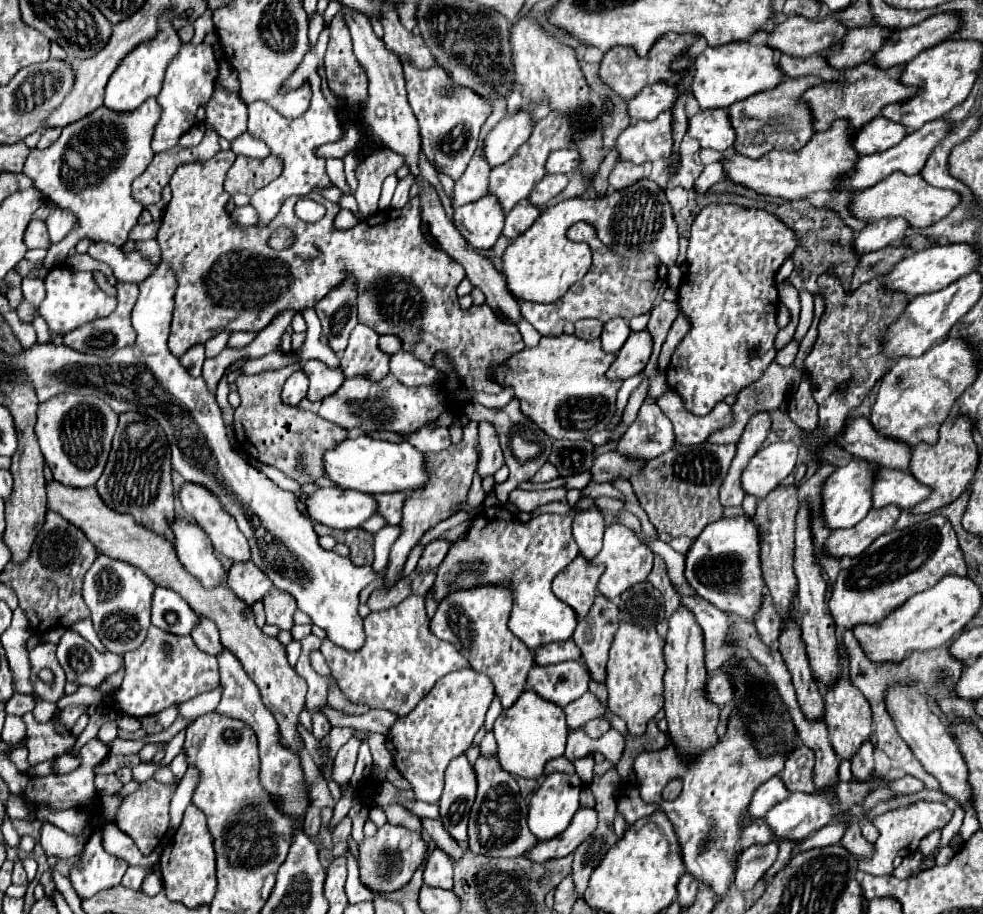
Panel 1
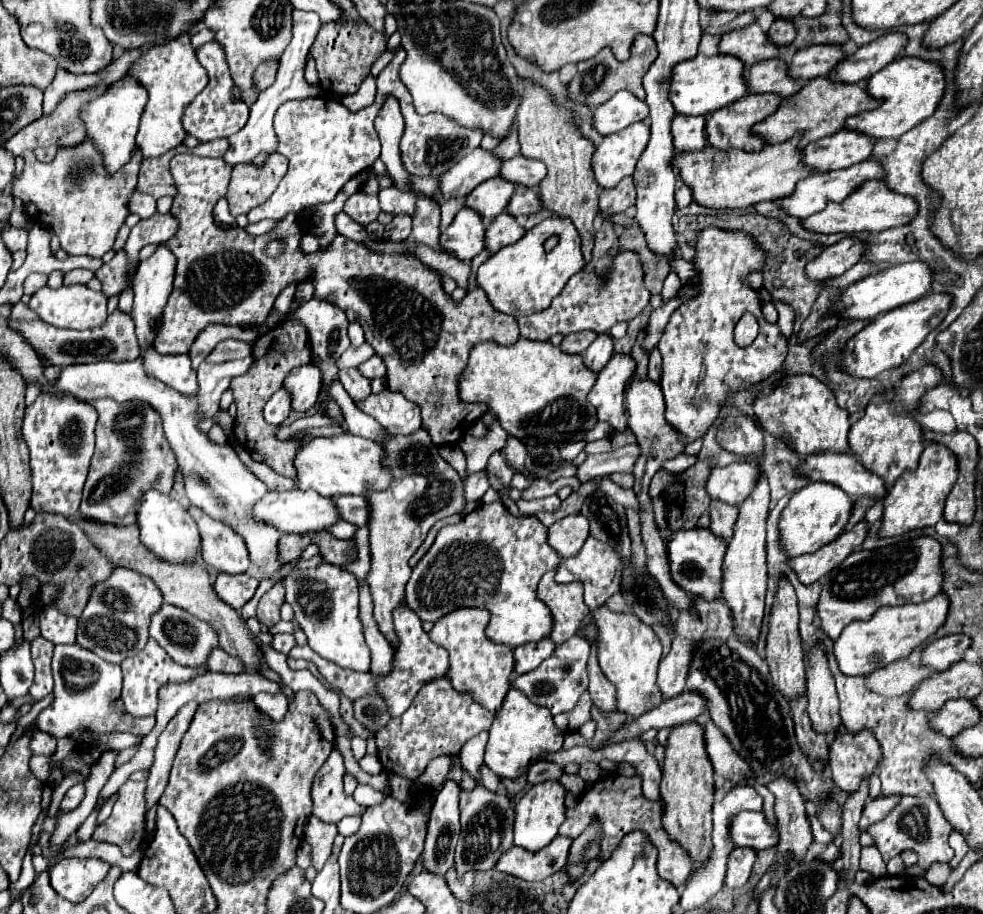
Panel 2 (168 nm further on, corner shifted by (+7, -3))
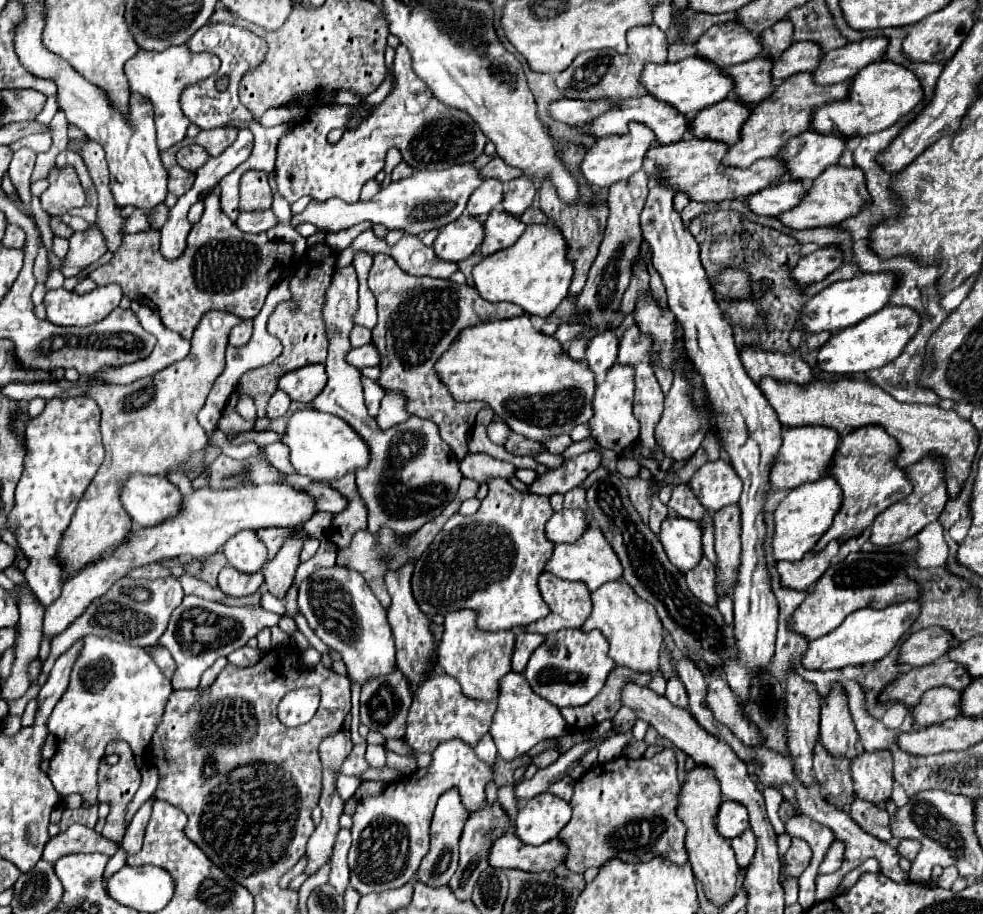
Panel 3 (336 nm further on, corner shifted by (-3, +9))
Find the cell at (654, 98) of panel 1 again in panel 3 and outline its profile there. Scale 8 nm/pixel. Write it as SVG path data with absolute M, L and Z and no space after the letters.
M561 96L557 102L551 104L549 112L555 120L561 120L565 124L571 126L581 126L587 124L589 120L595 120L597 116L609 112L609 108L613 108L611 100L593 100L593 102L585 102L585 100L571 100Z

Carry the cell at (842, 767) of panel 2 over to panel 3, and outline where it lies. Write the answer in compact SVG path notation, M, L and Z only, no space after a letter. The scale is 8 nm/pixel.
M889 750L863 752L851 762L851 778L857 796L883 804L891 796L893 756Z

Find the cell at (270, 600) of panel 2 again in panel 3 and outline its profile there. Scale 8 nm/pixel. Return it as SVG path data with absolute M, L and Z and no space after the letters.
M289 540L289 544L285 544L285 548L281 548L281 552L277 552L277 556L263 568L267 588L279 600L285 598L287 590L293 584L293 576L299 566L301 546L301 540Z

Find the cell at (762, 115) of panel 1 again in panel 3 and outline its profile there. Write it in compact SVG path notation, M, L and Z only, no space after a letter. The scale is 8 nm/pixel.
M721 100L721 104L713 104L713 108L701 110L691 120L691 132L697 138L725 140L727 144L737 144L741 140L741 128L745 120L749 120L749 112L753 112L751 104L743 104L741 100Z

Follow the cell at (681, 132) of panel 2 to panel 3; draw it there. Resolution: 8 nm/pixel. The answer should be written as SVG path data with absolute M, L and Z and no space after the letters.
M645 94L645 96L641 96L641 98L629 98L629 100L617 102L605 116L599 116L597 120L585 124L583 130L585 130L587 134L597 136L597 138L603 138L603 136L609 136L609 134L625 134L625 132L627 132L627 124L629 124L631 120L649 126L649 128L655 132L655 136L657 136L657 140L659 140L661 144L671 144L671 142L681 140L681 138L689 132L689 120L691 120L691 118L687 118L687 116L681 114L681 112L677 112L677 108L673 108L671 104L665 104L663 100L657 100L653 94Z

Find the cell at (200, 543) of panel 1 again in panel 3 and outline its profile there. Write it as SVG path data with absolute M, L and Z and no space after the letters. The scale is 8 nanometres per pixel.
M131 476L121 490L121 500L133 524L151 528L179 514L183 494L165 476Z

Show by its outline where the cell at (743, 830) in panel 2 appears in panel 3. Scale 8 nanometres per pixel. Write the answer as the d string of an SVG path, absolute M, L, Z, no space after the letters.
M723 800L721 808L719 808L719 816L717 816L717 830L725 838L735 838L735 836L743 834L747 828L749 828L747 808L737 802Z

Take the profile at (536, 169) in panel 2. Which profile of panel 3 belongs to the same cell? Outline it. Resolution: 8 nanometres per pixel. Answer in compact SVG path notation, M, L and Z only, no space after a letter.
M495 156L487 166L481 168L481 174L483 174L483 178L499 178L503 182L509 182L509 180L519 178L523 174L523 170L509 166L509 164L505 164L505 160Z

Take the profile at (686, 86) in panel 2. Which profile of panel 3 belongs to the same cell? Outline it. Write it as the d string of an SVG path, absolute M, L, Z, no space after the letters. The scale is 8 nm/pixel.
M697 54L687 56L687 58L679 60L679 62L647 64L645 72L641 74L641 82L645 84L649 94L657 96L659 100L665 100L665 102L673 104L679 112L683 112L687 116L689 114L697 114L703 108L725 100L735 88L735 82L727 72L723 72L717 64L713 64L711 60L701 58Z

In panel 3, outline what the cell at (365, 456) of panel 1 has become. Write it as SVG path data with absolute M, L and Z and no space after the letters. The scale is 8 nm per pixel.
M299 410L291 416L283 444L289 446L291 464L297 474L309 476L311 480L339 480L347 472L357 472L369 464L369 446L367 442L337 416L329 416L317 410Z

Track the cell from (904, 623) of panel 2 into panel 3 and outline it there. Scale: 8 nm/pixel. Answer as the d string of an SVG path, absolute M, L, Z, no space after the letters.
M919 600L893 604L893 606L883 608L883 610L861 608L853 614L849 614L843 620L843 624L837 626L833 632L829 632L817 640L811 640L809 650L803 656L803 666L813 668L813 670L833 670L833 668L877 662L897 646L901 636L905 636L909 632L909 628L919 618L919 614L921 614L921 602Z

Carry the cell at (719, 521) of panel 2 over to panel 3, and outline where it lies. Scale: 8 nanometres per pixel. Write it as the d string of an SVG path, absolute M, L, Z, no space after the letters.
M737 504L725 506L713 514L715 528L715 552L717 552L717 592L719 596L729 592L735 584L739 554L741 554L741 510Z

